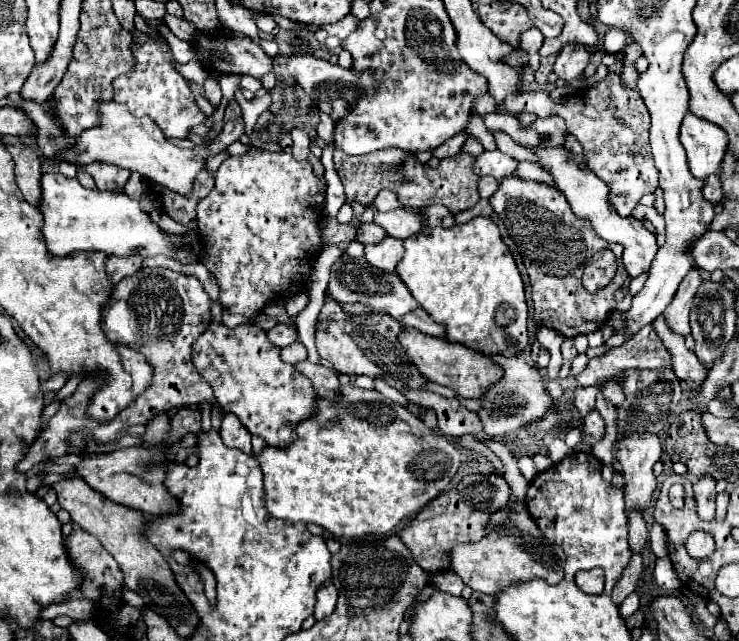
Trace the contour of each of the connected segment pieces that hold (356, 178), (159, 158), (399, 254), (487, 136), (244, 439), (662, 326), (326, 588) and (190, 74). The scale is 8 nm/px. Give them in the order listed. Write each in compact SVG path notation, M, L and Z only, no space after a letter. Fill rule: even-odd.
M338 149L334 151L334 167L344 185L348 205L360 203L368 207L376 199L378 191L390 189L398 195L402 207L424 207L424 205L438 203L448 207L452 213L462 213L480 201L478 195L480 177L472 173L474 159L476 157L468 153L458 153L456 157L448 157L440 161L438 167L426 169L416 159L416 155L404 153L404 149L384 149L368 155L348 155L348 153L340 153Z
M114 101L100 105L102 123L86 129L82 137L78 137L76 145L72 149L62 149L56 153L58 163L72 163L72 165L88 165L94 161L102 163L114 163L118 167L126 167L132 171L138 171L146 179L162 185L164 189L170 189L180 195L188 195L194 187L194 177L204 169L204 157L198 155L192 149L182 149L174 145L172 141L164 139L162 131L156 127L154 121L148 117L134 117L126 109L126 105L118 105Z
M386 237L382 243L378 245L366 245L366 253L364 253L366 261L382 271L394 271L398 261L404 257L404 243L400 239L394 237Z
M471 114L466 128L484 147L485 150L493 151L497 149L494 136L489 132L479 115Z
M226 413L226 415L222 417L220 437L222 437L224 445L234 447L234 449L240 449L240 451L246 453L246 455L252 455L252 443L250 443L252 435L250 435L248 429L238 421L236 415Z
M662 315L654 321L654 329L672 355L672 361L674 361L672 369L674 369L676 377L680 381L684 381L692 391L700 389L700 385L704 385L704 377L708 377L708 373L704 373L704 365L700 365L700 361L696 361L696 355L686 349L684 337L672 333L668 329L668 325L664 323Z
M326 581L320 589L318 589L318 603L316 603L316 611L314 611L314 617L318 621L322 621L324 617L332 615L332 611L336 609L336 599L338 599L338 591L334 587L332 581Z
M196 60L183 65L176 62L176 69L178 69L186 79L195 82L200 89L201 95L205 97L203 83L209 75L209 70L204 67L204 65Z

